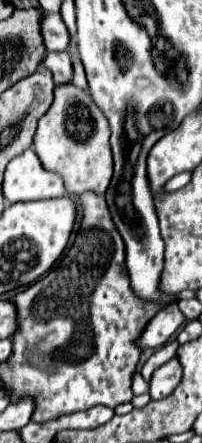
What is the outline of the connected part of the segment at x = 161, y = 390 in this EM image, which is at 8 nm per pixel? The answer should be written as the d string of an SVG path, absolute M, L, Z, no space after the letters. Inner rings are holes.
M174 357L174 359L170 359L168 363L164 363L162 367L158 367L152 373L150 397L154 401L168 397L172 393L172 389L176 389L176 385L180 383L180 377L182 377L182 369L180 369L180 363Z

